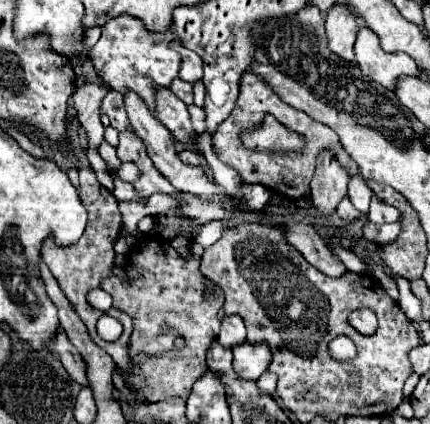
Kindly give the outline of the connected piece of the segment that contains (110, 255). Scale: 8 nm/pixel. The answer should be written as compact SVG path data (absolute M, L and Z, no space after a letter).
M80 168L80 200L82 204L88 208L88 226L82 234L82 238L74 244L74 246L58 246L54 242L54 238L46 238L46 242L42 242L42 258L44 262L48 264L50 272L54 274L54 278L58 280L60 288L64 290L64 294L70 298L70 302L74 304L76 312L80 314L82 322L86 324L88 332L90 332L90 338L102 348L106 350L112 360L116 362L116 366L122 370L122 378L126 382L126 366L130 366L130 356L128 356L128 342L130 342L130 334L132 334L132 320L122 314L120 310L108 310L106 314L114 316L116 320L122 322L124 326L124 332L122 336L116 340L116 342L104 342L98 334L96 334L96 320L102 316L102 310L96 310L94 306L88 304L88 292L100 288L102 284L102 278L114 274L114 262L116 262L116 252L114 252L114 242L120 238L120 232L122 232L122 216L120 216L120 210L118 210L118 200L114 198L114 194L104 188L98 178L96 178L96 172L92 168Z

